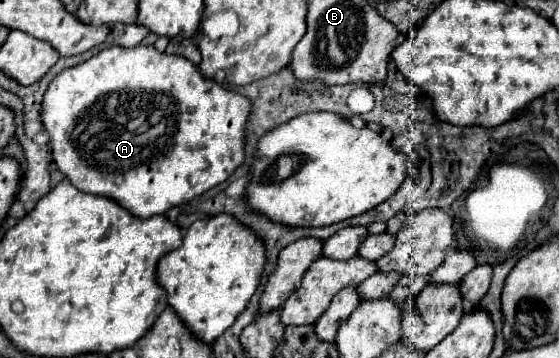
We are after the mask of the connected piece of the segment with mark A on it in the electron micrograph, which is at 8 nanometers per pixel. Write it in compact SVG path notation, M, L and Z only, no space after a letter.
M108 46L104 48L100 54L92 56L90 60L76 64L72 68L62 70L48 86L48 90L44 92L42 98L42 108L40 108L40 118L44 124L44 132L48 132L50 136L50 152L52 152L52 160L56 164L56 168L80 190L86 194L96 194L96 196L106 196L114 202L118 202L122 208L126 208L128 212L132 212L132 216L138 218L150 218L156 214L164 214L166 210L188 202L200 194L204 194L206 190L218 186L220 182L224 182L242 162L244 162L244 120L248 118L252 104L248 104L248 100L236 92L228 92L224 88L220 88L216 82L206 80L202 76L202 72L198 72L198 68L188 62L182 56L174 56L174 54L160 54L154 46L136 46L136 48L116 48L116 46Z

